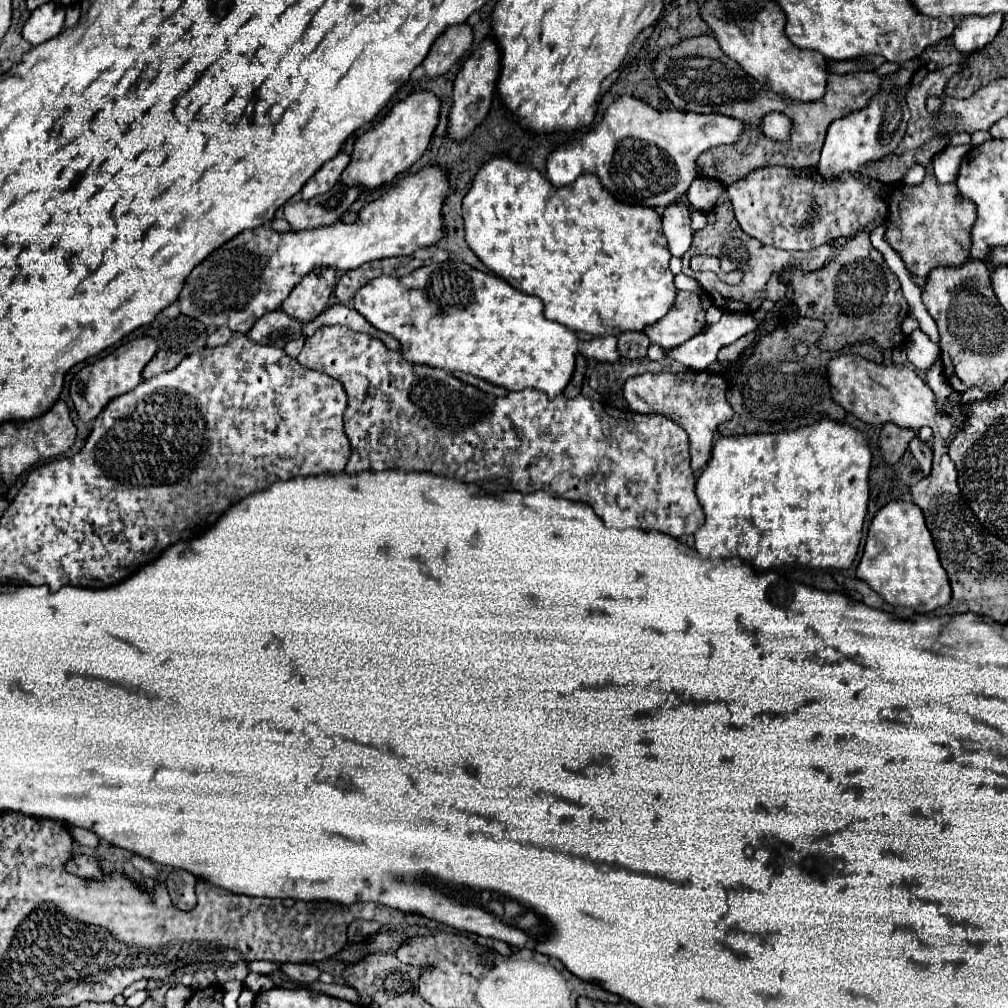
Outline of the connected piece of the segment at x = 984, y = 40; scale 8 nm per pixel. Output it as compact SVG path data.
M993 13L987 17L975 17L975 15L963 17L953 31L955 47L961 53L973 53L985 47L989 41L995 39L995 35L1001 29L1001 23L1003 23L1001 13Z

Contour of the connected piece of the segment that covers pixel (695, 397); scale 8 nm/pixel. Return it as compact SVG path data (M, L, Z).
M697 371L697 373L643 373L635 375L625 381L623 397L627 399L631 411L635 413L659 413L673 419L677 425L685 429L689 435L689 451L691 451L691 467L699 471L707 465L713 449L713 435L719 423L731 419L733 409L729 407L727 399L727 379L719 373L711 371Z

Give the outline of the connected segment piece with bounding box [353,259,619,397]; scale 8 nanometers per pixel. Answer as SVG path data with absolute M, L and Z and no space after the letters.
M459 259L421 267L405 277L381 275L361 287L361 291L353 297L353 303L375 329L393 335L401 343L403 359L445 371L471 373L509 391L531 387L545 391L549 397L559 395L571 379L577 353L597 361L619 361L615 337L579 341L573 331L543 317L543 303L537 297L519 293L501 277L477 271Z

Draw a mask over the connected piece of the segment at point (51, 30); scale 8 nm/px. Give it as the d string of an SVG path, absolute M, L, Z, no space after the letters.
M49 1L31 13L31 17L23 27L23 37L31 45L41 45L53 39L55 35L59 35L63 29L63 23L65 23L63 7Z

